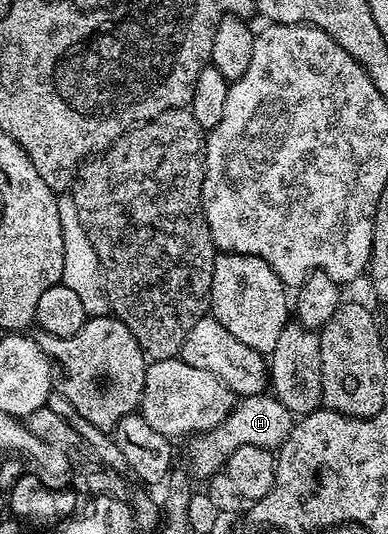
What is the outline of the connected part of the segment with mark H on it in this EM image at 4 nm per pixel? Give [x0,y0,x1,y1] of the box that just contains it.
[187,394,293,478]

